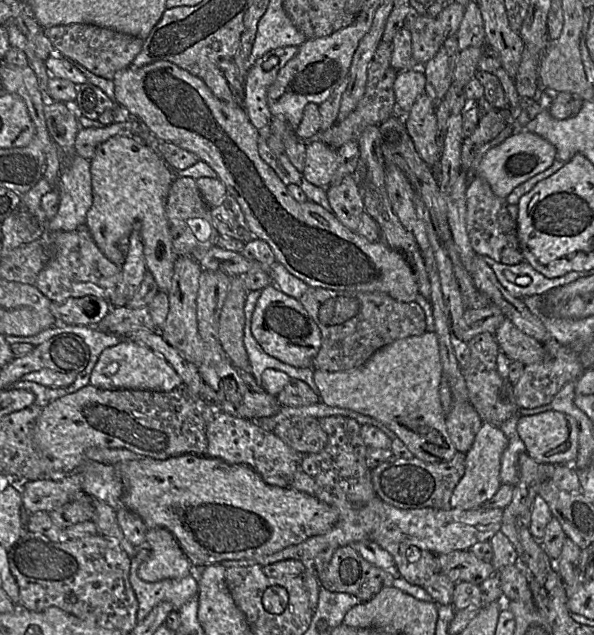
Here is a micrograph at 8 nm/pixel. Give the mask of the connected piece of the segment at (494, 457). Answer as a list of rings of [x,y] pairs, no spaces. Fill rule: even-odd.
[[[483,422],[475,440],[465,453],[465,473],[455,487],[450,503],[452,508],[477,509],[492,498],[500,485],[501,456],[507,445],[507,438],[500,427]]]

